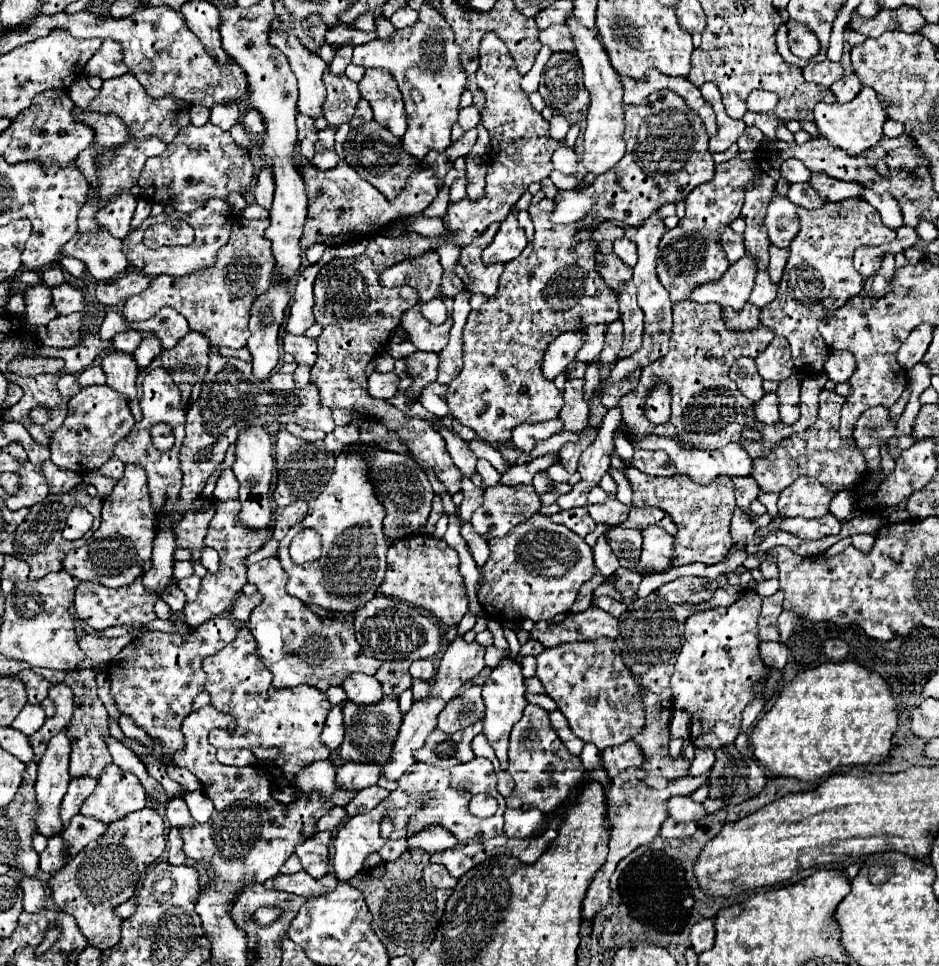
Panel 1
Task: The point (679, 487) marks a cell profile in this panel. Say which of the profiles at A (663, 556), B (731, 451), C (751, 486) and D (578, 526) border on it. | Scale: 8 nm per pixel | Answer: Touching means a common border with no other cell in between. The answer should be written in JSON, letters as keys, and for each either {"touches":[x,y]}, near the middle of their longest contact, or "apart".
{"A":{"touches":[673,550]},"B":{"touches":[703,483]},"C":{"touches":[734,491]},"D":"apart"}

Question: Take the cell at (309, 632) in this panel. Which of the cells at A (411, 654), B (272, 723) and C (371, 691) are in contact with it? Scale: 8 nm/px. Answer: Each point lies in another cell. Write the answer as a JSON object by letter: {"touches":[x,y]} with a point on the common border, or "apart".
{"A":{"touches":[361,646]},"B":{"touches":[271,673]},"C":{"touches":[357,672]}}

